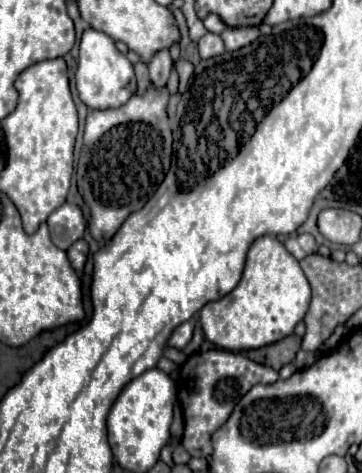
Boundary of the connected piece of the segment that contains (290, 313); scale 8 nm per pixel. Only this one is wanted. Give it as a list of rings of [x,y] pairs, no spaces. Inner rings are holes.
[[[274,235],[258,237],[246,257],[246,267],[234,291],[212,301],[200,311],[204,337],[228,351],[258,349],[290,335],[298,321],[304,319],[310,305],[308,279],[286,247]]]

